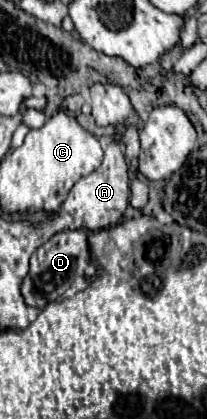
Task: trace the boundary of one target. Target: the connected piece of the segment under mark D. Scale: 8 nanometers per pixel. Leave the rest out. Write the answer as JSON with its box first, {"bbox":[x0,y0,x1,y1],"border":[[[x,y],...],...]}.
{"bbox":[22,230,88,308],"border":[[[64,230],[54,234],[30,260],[30,272],[22,282],[22,294],[28,306],[44,308],[48,302],[62,298],[70,284],[84,274],[88,266],[88,242],[84,230]]]}

